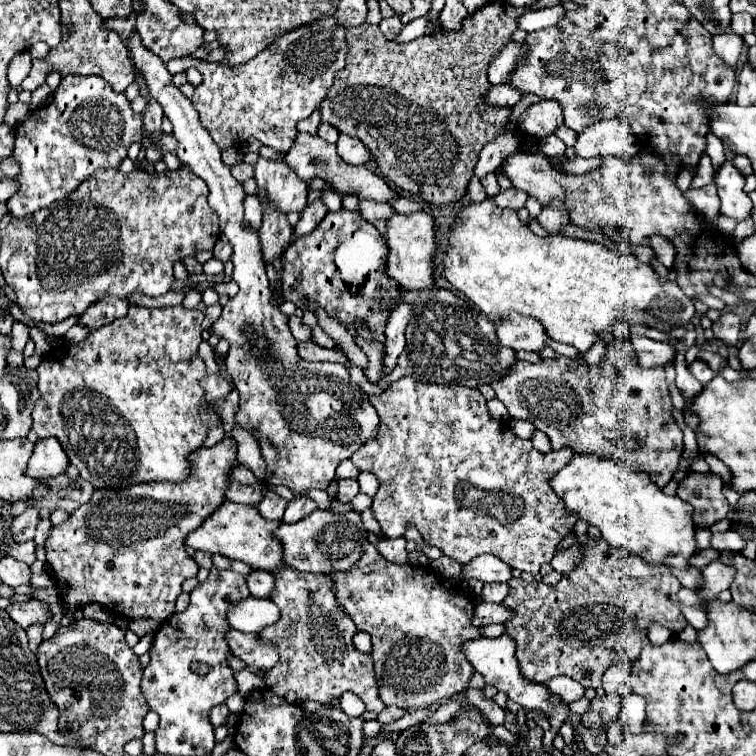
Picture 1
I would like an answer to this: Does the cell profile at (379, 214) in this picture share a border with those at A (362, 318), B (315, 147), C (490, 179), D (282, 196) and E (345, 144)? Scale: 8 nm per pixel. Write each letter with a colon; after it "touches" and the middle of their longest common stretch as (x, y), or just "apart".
A: touches (372, 224)
B: touches (375, 201)
C: apart
D: apart
E: apart

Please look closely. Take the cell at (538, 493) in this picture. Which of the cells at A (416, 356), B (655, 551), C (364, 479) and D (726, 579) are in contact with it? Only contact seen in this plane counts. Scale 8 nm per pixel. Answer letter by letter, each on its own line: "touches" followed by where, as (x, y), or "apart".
A: touches (437, 384)
B: touches (558, 495)
C: touches (376, 478)
D: apart

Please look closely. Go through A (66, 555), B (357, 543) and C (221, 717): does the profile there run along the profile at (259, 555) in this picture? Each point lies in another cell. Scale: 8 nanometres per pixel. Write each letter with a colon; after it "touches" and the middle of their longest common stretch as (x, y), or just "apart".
A: touches (202, 523)
B: touches (281, 543)
C: apart

